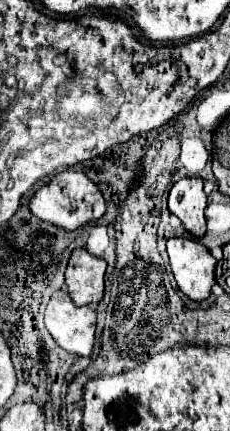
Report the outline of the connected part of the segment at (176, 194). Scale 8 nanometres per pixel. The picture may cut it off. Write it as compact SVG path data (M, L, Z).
M183 178L169 190L169 210L179 216L183 226L195 236L205 234L205 206L207 196L203 192L203 178Z

